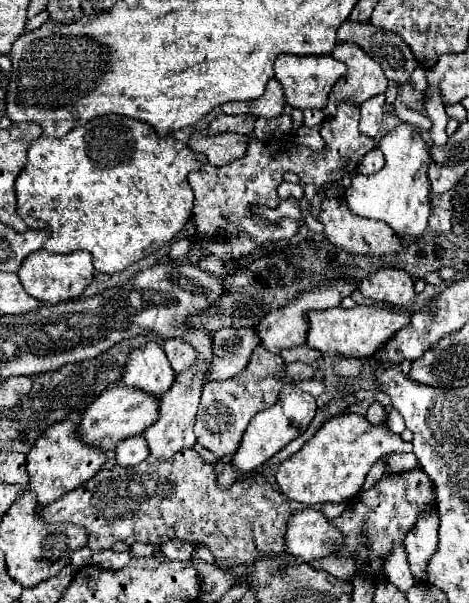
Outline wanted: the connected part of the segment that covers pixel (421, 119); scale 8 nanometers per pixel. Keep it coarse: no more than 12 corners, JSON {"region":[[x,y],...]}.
{"region":[[399,88],[395,111],[402,122],[429,131],[431,122],[425,115],[413,112],[401,102]]}

